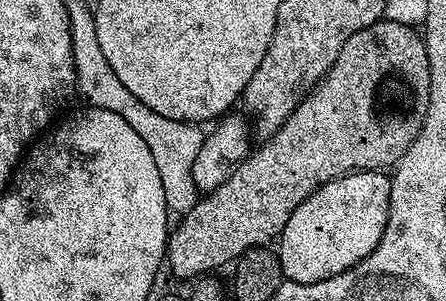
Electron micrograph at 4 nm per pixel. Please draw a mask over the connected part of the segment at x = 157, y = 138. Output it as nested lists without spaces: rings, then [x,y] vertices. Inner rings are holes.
[[[94,43],[88,45],[79,45],[77,49],[77,93],[78,96],[91,97],[95,89],[112,89],[111,93],[104,97],[99,93],[94,101],[96,104],[103,104],[107,110],[114,113],[122,113],[125,123],[141,135],[141,139],[147,141],[147,145],[153,151],[153,163],[157,163],[157,175],[161,175],[161,191],[165,191],[165,203],[172,214],[182,215],[188,213],[195,206],[201,194],[193,183],[193,159],[197,159],[197,151],[201,151],[205,133],[198,124],[189,121],[174,121],[165,119],[165,115],[152,113],[145,103],[135,101],[133,91],[129,91],[123,85],[119,84],[117,75],[113,75],[113,67],[109,67],[109,59],[101,55],[101,47]],[[132,104],[135,109],[126,109],[124,106]]]

